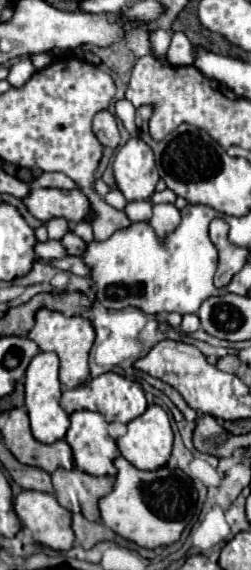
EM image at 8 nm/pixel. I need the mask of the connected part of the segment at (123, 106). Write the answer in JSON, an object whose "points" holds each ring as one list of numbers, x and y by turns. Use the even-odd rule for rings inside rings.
{"points":[[118,100,116,102,116,116,124,122,126,130,130,132,130,136,136,136,138,134,136,124,134,124,134,112,136,112,136,108,128,100]]}

